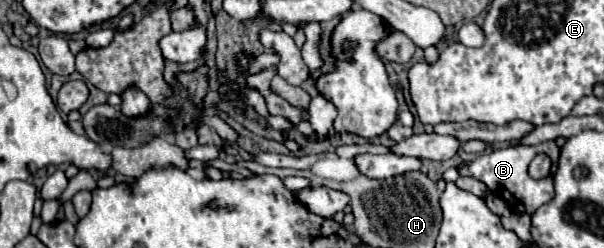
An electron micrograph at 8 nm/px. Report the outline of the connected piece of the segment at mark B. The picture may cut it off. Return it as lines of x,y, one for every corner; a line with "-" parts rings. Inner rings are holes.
542,142
542,144
536,144
536,146
524,146
524,144
518,144
518,146
510,146
510,148
502,148
502,150
492,150
490,154
482,154
478,156
476,160
472,162
466,162
462,166
458,166
460,174
462,176
472,176
472,178
478,178
480,182
484,182
492,194
498,194
502,196
504,200
510,202
510,206
516,210
516,212
526,212
526,214
532,214
536,208
540,208
542,204
550,202
554,198
554,186
552,186
552,176
548,178
542,178
542,180
534,180
530,178
528,174
528,164
530,160
540,154
540,152
548,152
550,158
558,158
560,150
554,142

